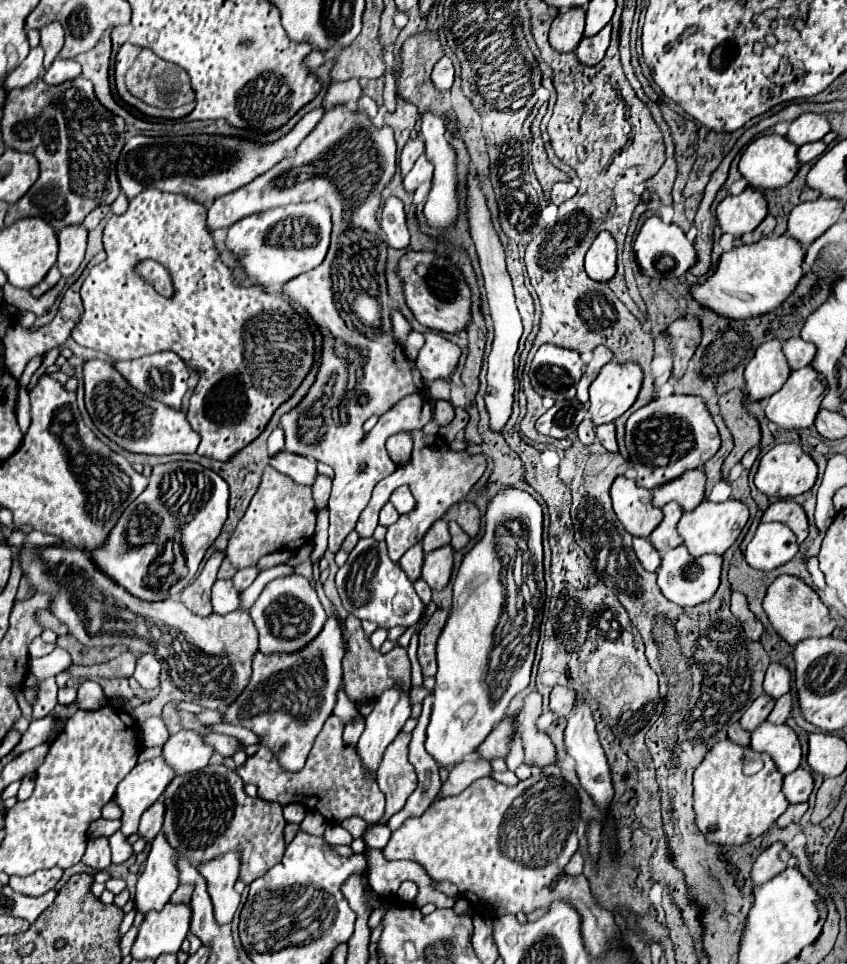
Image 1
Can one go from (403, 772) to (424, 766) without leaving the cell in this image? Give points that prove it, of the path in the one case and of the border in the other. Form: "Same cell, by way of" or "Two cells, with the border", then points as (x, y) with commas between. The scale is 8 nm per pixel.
Two cells, with the border (386, 824), (397, 811), (400, 811), (405, 806), (407, 799), (418, 785), (417, 774), (408, 760), (410, 734)

